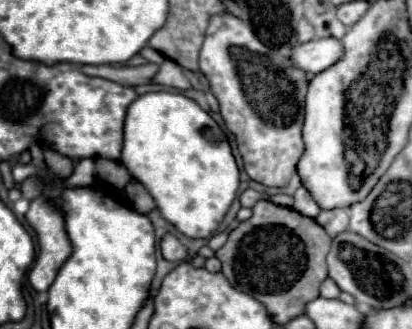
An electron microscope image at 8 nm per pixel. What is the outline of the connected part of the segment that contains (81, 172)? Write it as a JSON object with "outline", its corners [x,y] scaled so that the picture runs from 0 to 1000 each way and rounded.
{"outline":[[[221,477],[192,483],[177,532],[158,550],[158,562],[231,562],[231,556],[235,556],[235,526],[231,526],[231,489]]]}

